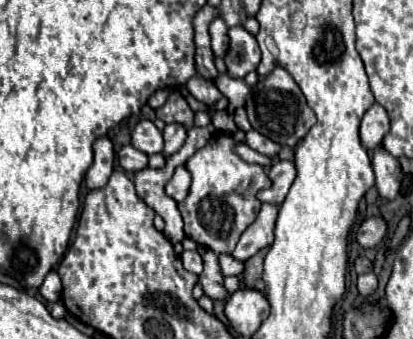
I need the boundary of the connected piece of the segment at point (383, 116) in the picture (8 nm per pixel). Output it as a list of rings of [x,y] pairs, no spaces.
[[[375,103],[363,117],[361,121],[361,143],[373,151],[381,145],[383,137],[387,135],[389,131],[389,117],[387,117],[387,111]]]

